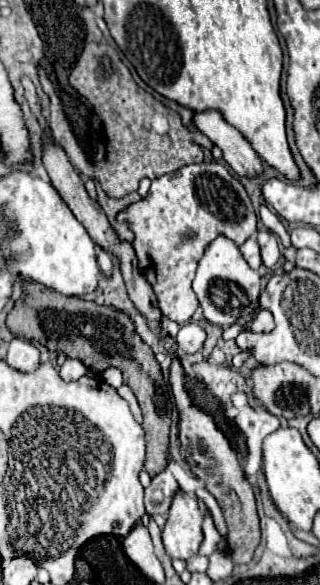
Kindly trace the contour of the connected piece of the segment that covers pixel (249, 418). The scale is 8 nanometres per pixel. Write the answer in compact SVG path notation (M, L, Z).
M237 392L231 396L232 408L225 410L227 418L232 420L247 438L249 456L245 460L243 472L251 478L261 468L261 442L267 434L279 428L279 418L263 408L251 408L245 392Z

